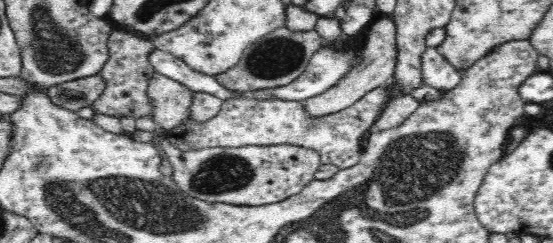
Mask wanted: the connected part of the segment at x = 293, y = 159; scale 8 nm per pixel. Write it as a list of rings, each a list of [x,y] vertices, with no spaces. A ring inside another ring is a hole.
[[[165,133],[158,134],[156,138],[173,167],[172,180],[189,197],[209,203],[264,206],[282,202],[300,194],[315,179],[322,164],[316,150],[291,144],[180,151],[164,136]]]

